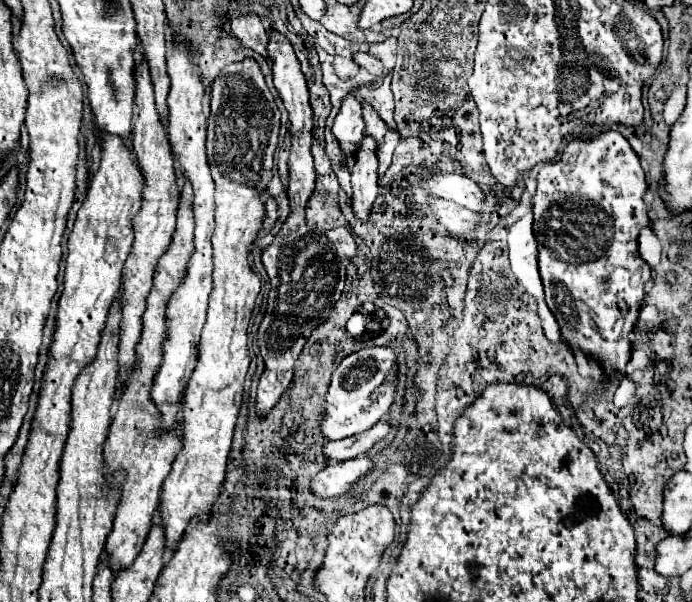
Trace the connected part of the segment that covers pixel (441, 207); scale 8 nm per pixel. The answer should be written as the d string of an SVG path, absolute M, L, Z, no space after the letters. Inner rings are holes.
M431 197L429 207L431 207L433 217L437 217L437 221L451 233L465 233L479 225L479 213L469 211L453 201Z

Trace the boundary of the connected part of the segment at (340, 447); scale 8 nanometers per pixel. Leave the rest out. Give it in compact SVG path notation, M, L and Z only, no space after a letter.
M379 421L375 427L359 433L359 435L323 443L323 457L327 461L331 461L331 459L333 461L345 461L345 459L353 459L353 457L365 455L379 439L383 439L391 431L393 429L387 425L387 421Z

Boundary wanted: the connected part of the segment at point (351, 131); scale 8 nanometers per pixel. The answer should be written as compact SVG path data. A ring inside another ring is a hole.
M347 95L331 127L331 133L339 141L339 147L347 159L353 159L357 149L361 147L363 129L365 123L361 119L361 103L355 99L355 95Z

